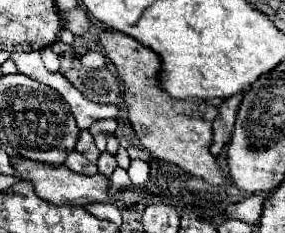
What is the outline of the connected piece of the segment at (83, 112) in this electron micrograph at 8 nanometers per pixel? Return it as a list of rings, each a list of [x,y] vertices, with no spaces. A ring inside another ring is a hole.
[[[41,58],[41,84],[51,86],[53,90],[57,90],[63,100],[69,104],[77,126],[79,128],[89,128],[95,120],[103,120],[103,118],[117,118],[119,116],[119,108],[111,106],[111,104],[95,104],[91,100],[87,100],[61,72],[51,74],[45,66],[43,66],[43,58]]]

